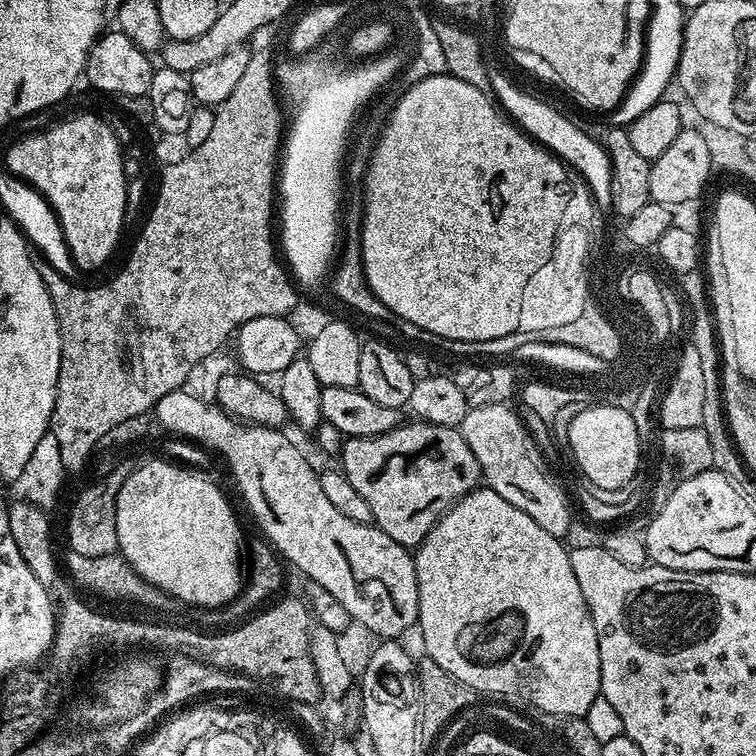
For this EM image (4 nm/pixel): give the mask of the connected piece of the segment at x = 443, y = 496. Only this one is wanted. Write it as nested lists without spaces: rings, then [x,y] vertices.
[[[402,422],[394,430],[370,438],[354,436],[345,439],[338,460],[344,463],[342,471],[351,486],[366,500],[376,527],[390,534],[390,538],[394,538],[394,542],[403,548],[415,550],[453,504],[458,503],[468,492],[481,487],[482,477],[478,458],[474,458],[470,446],[466,446],[466,438],[459,428],[411,423]]]

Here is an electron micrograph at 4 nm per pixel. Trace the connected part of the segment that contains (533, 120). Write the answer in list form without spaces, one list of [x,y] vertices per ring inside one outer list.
[[[495,64],[488,67],[492,92],[503,111],[527,134],[559,159],[568,163],[588,185],[595,203],[607,207],[612,197],[612,176],[608,152],[591,134],[586,134],[574,121],[544,100],[516,86]]]

